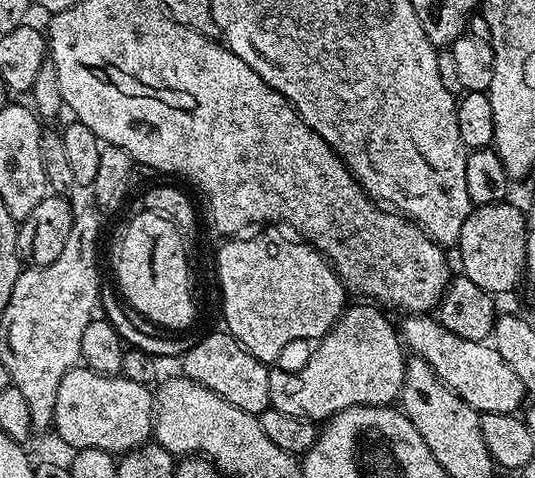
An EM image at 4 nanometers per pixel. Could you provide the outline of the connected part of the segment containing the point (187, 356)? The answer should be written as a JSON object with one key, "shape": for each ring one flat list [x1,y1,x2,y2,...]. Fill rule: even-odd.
{"shape":[[220,331,207,333,202,340,195,341,186,352,183,352,182,373,189,380,199,382,199,386,207,386,207,390,219,394,219,398,231,402,231,406,239,406,239,410,258,417,271,407,270,365,250,354,230,332]]}

